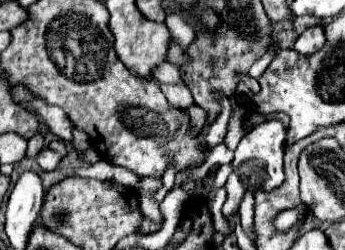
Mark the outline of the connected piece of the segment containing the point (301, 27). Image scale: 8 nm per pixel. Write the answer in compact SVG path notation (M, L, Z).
M295 17L295 21L293 21L293 27L295 27L295 31L301 35L305 29L309 29L309 27L321 27L323 23L321 23L321 19L319 17Z

